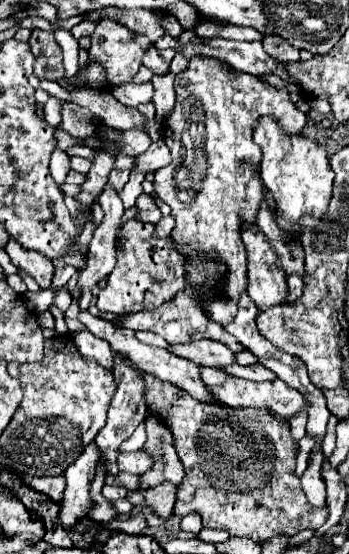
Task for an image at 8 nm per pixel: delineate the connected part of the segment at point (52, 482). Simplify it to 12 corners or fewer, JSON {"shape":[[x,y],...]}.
{"shape":[[65,475],[33,477],[29,485],[61,501]]}

